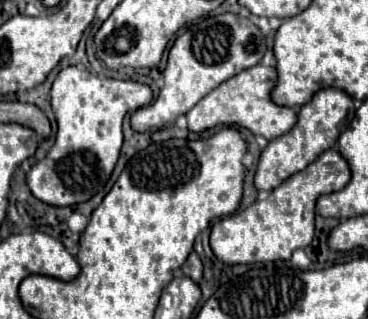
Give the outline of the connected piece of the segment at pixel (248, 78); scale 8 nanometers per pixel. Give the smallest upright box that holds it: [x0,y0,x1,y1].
[186,65,298,141]

